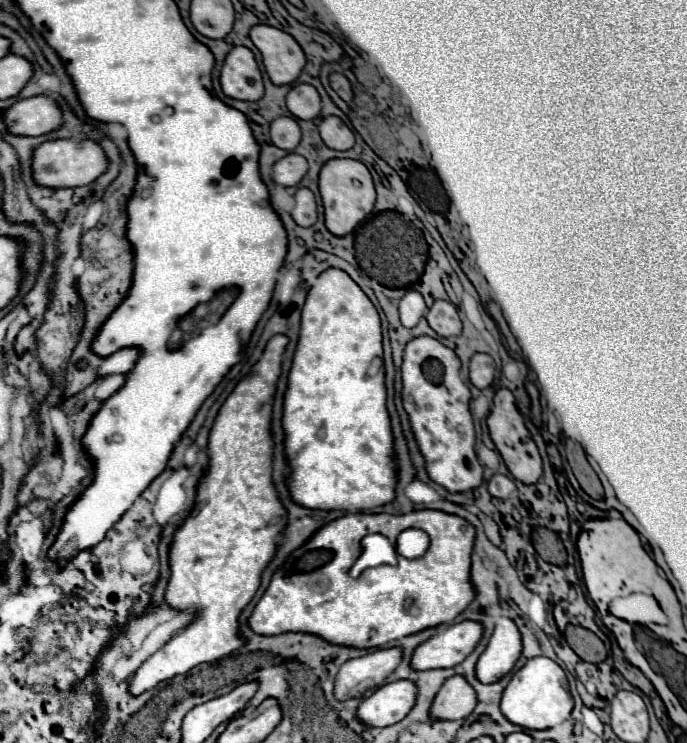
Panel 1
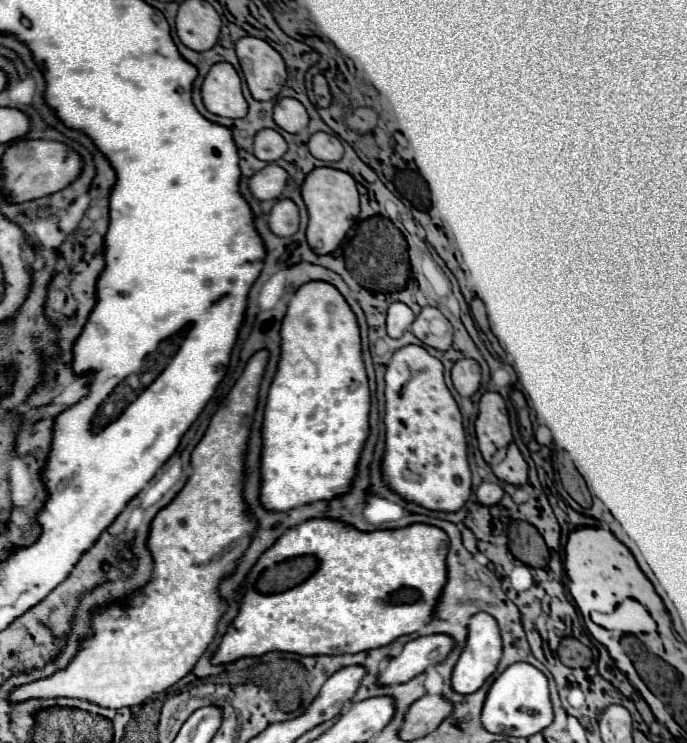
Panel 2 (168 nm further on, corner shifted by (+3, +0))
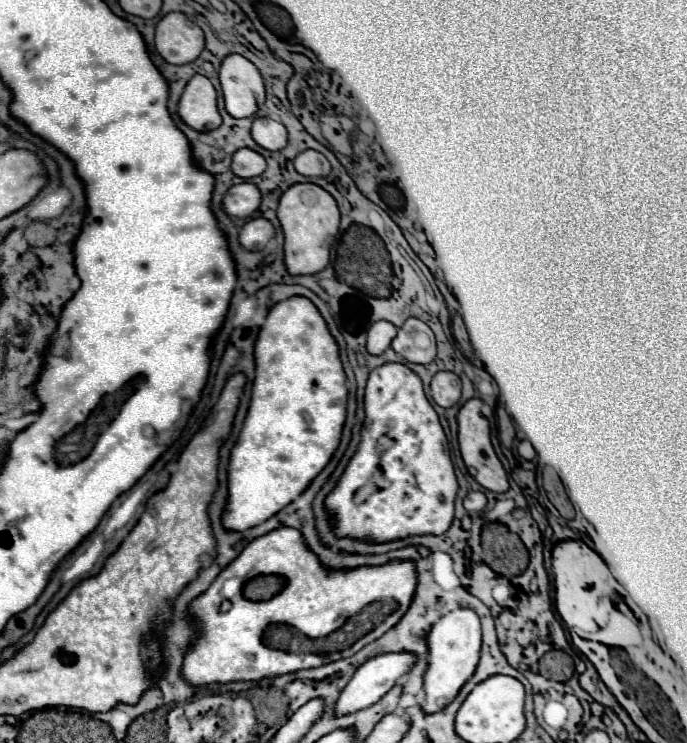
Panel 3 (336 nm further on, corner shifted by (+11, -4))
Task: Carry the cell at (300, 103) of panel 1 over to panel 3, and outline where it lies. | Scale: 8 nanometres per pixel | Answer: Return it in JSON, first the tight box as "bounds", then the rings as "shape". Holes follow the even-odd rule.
{"bounds":[251,118,287,152],"shape":[[[255,118],[251,126],[251,138],[257,142],[257,146],[275,152],[283,150],[287,144],[287,130],[283,124],[271,120],[271,118]]]}

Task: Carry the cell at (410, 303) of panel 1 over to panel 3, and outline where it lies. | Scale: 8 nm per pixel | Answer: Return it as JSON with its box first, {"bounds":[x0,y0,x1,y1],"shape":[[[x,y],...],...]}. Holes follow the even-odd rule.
{"bounds":[367,320,397,356],"shape":[[[385,320],[375,322],[367,332],[367,352],[373,356],[383,354],[391,346],[391,340],[395,338],[395,334],[397,334],[397,328],[391,322],[385,322]]]}

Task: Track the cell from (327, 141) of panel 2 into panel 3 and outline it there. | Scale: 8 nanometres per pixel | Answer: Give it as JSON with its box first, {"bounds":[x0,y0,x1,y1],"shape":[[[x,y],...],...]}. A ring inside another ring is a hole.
{"bounds":[293,150,331,178],"shape":[[[315,150],[301,152],[293,160],[293,166],[301,176],[307,176],[307,178],[311,178],[311,176],[323,176],[325,178],[331,172],[327,158],[321,152],[315,152]]]}

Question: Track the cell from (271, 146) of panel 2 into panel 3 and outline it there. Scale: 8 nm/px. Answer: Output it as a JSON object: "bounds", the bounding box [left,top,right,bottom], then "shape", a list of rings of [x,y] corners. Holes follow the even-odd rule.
{"bounds":[231,148,265,180],"shape":[[[241,148],[233,154],[233,162],[231,162],[231,170],[235,176],[249,180],[255,178],[259,174],[265,172],[265,158],[249,148]]]}

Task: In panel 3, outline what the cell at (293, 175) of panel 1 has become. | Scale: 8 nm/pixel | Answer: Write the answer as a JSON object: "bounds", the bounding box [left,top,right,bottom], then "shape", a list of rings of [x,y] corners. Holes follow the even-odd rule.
{"bounds":[223,182,261,218],"shape":[[[251,182],[231,186],[223,196],[223,210],[231,218],[247,218],[261,204],[261,192]]]}

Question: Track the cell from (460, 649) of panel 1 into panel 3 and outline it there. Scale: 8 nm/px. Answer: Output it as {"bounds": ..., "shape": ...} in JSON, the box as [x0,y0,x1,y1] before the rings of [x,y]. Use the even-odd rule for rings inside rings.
{"bounds":[333,652,415,716],"shape":[[[391,652],[391,654],[381,654],[381,656],[375,656],[371,660],[367,660],[363,666],[357,668],[357,672],[353,674],[353,678],[347,682],[347,686],[341,690],[339,698],[337,698],[337,704],[333,708],[333,716],[347,716],[347,714],[353,714],[357,710],[363,710],[375,702],[379,702],[399,680],[399,676],[407,674],[411,670],[415,662],[415,656],[413,654],[407,654],[407,652]]]}

